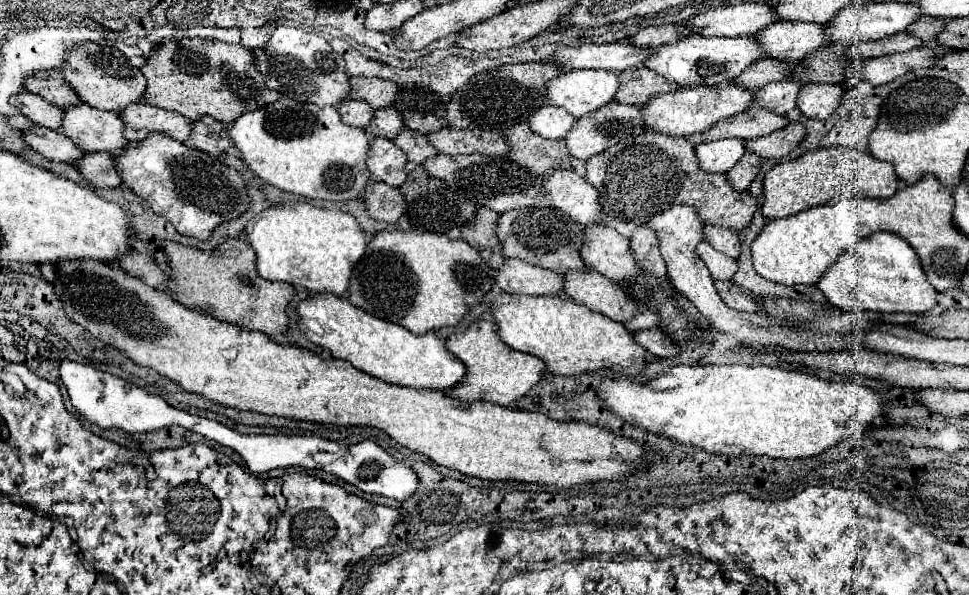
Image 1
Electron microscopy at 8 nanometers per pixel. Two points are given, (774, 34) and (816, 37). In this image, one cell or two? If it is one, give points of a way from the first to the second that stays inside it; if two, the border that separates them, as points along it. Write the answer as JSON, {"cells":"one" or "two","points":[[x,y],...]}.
{"cells":"one","points":[[795,34]]}

